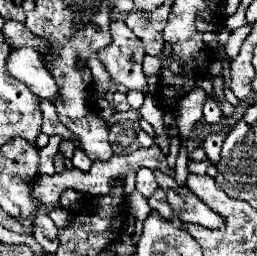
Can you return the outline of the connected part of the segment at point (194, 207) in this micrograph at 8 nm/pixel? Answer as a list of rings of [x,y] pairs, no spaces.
[[[156,170],[154,178],[158,186],[168,194],[168,204],[174,208],[174,214],[182,222],[194,222],[212,230],[224,226],[224,218],[220,218],[220,214],[210,210],[200,198],[196,198],[190,190],[186,190],[186,186],[178,186],[172,176]]]

